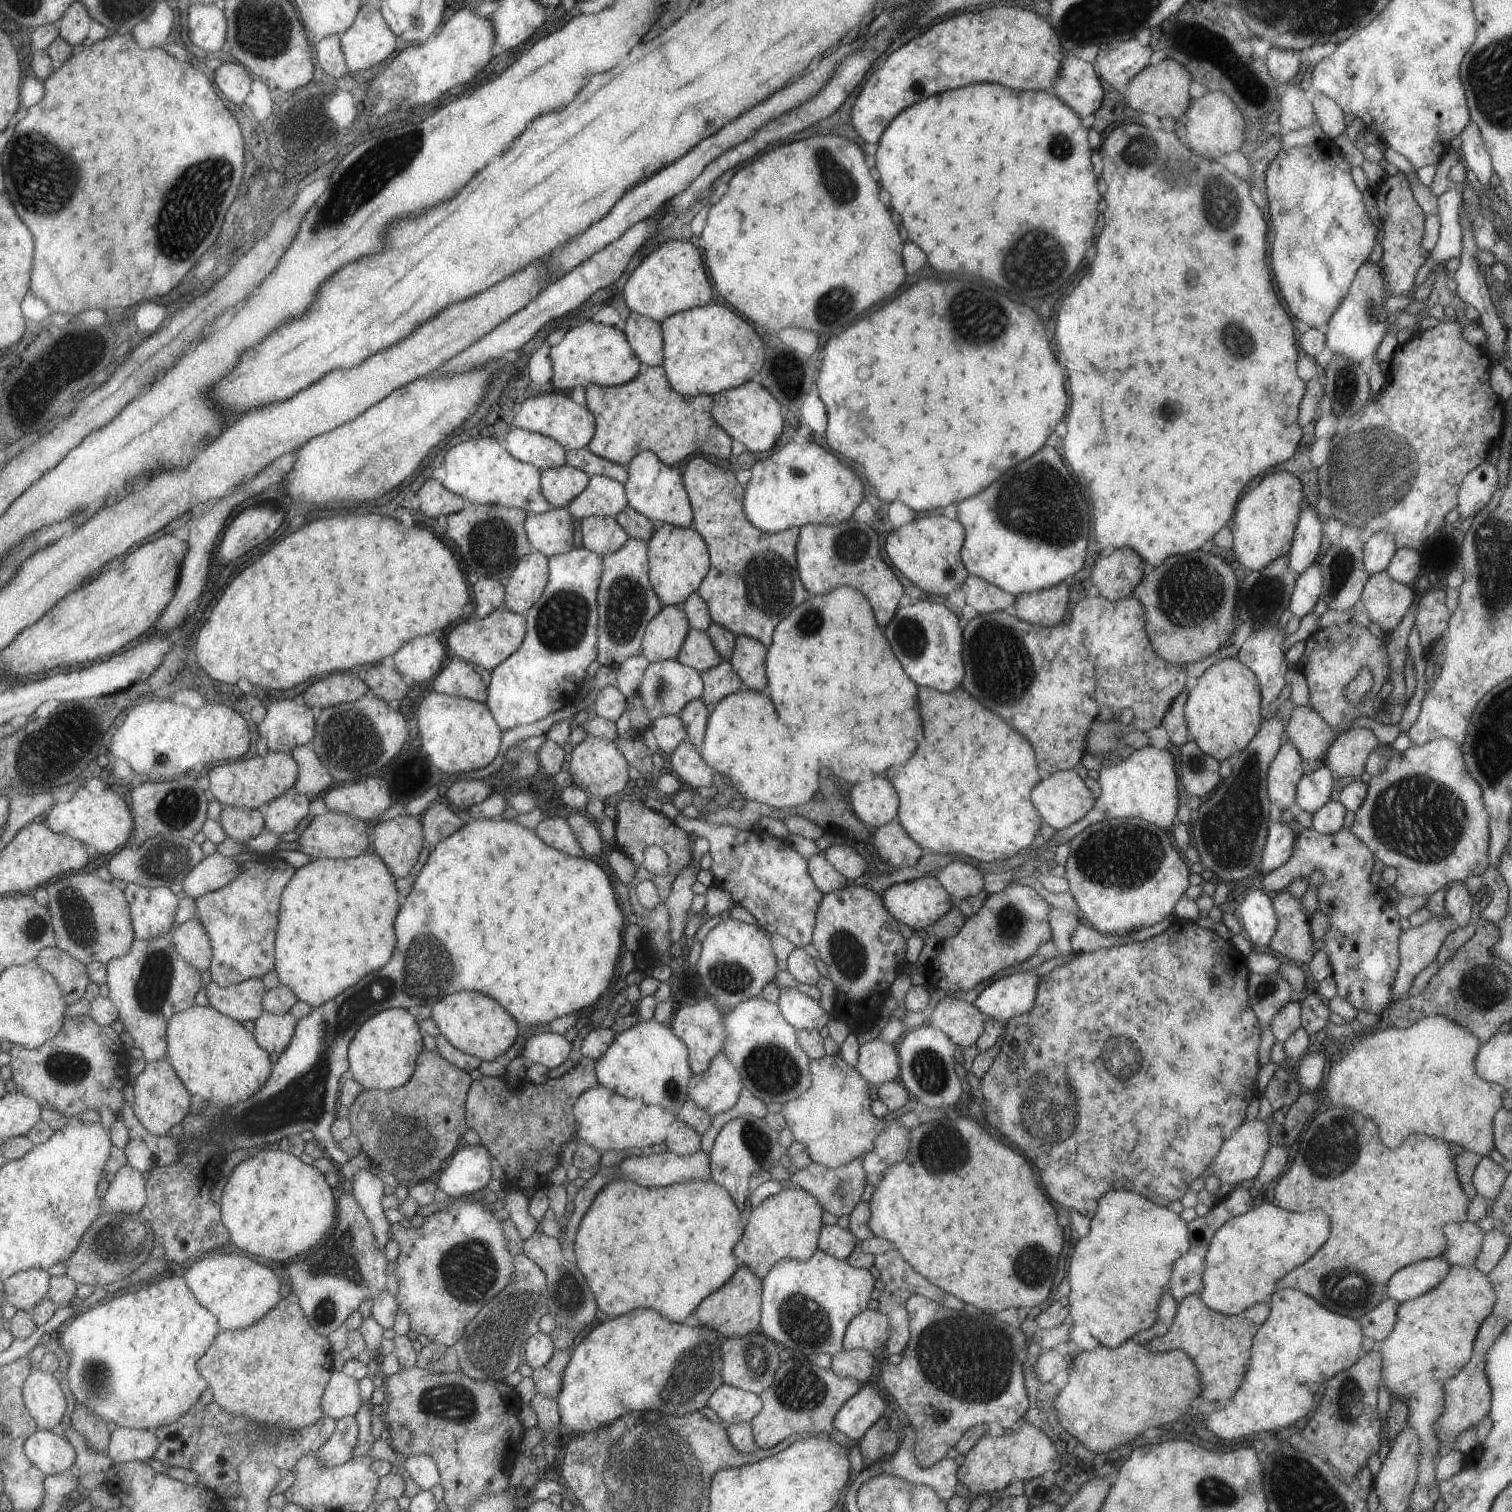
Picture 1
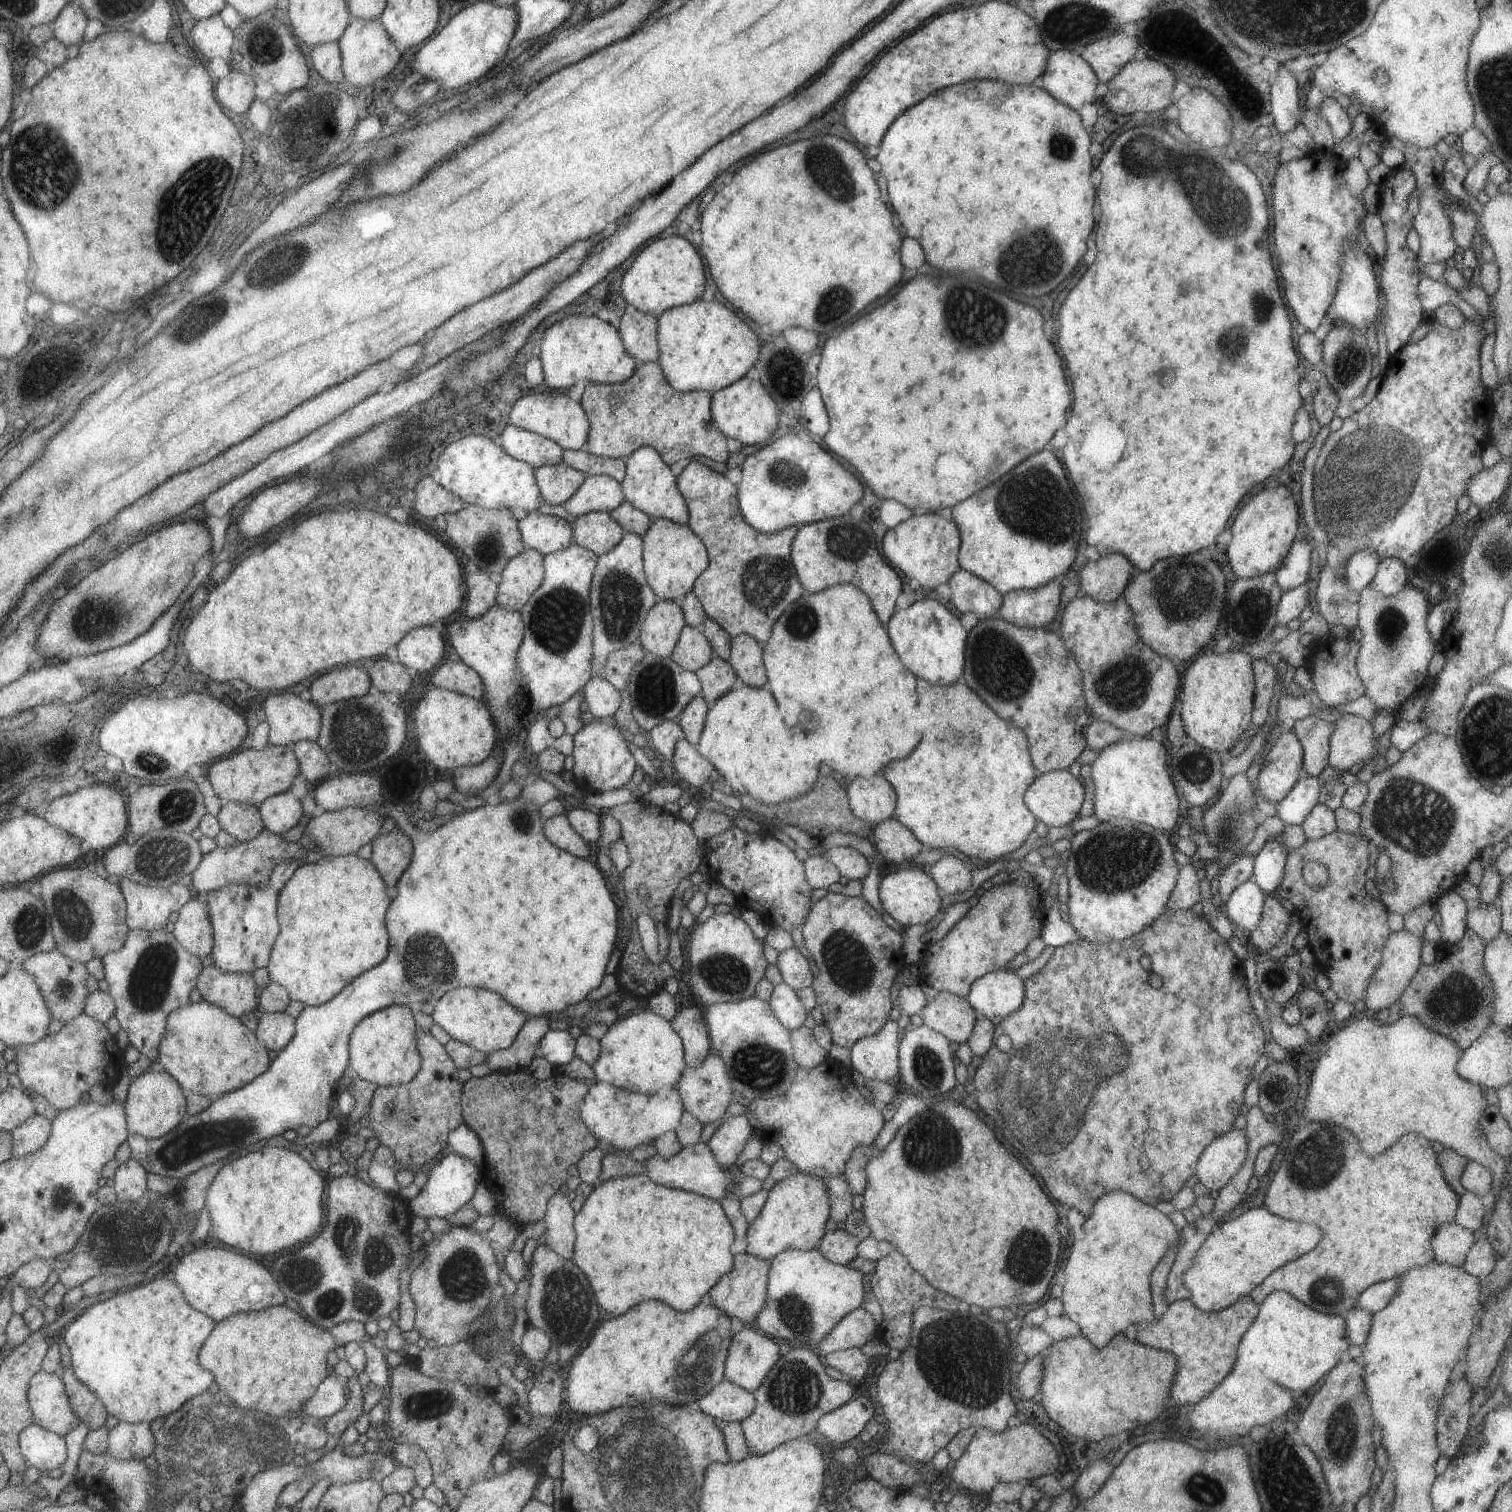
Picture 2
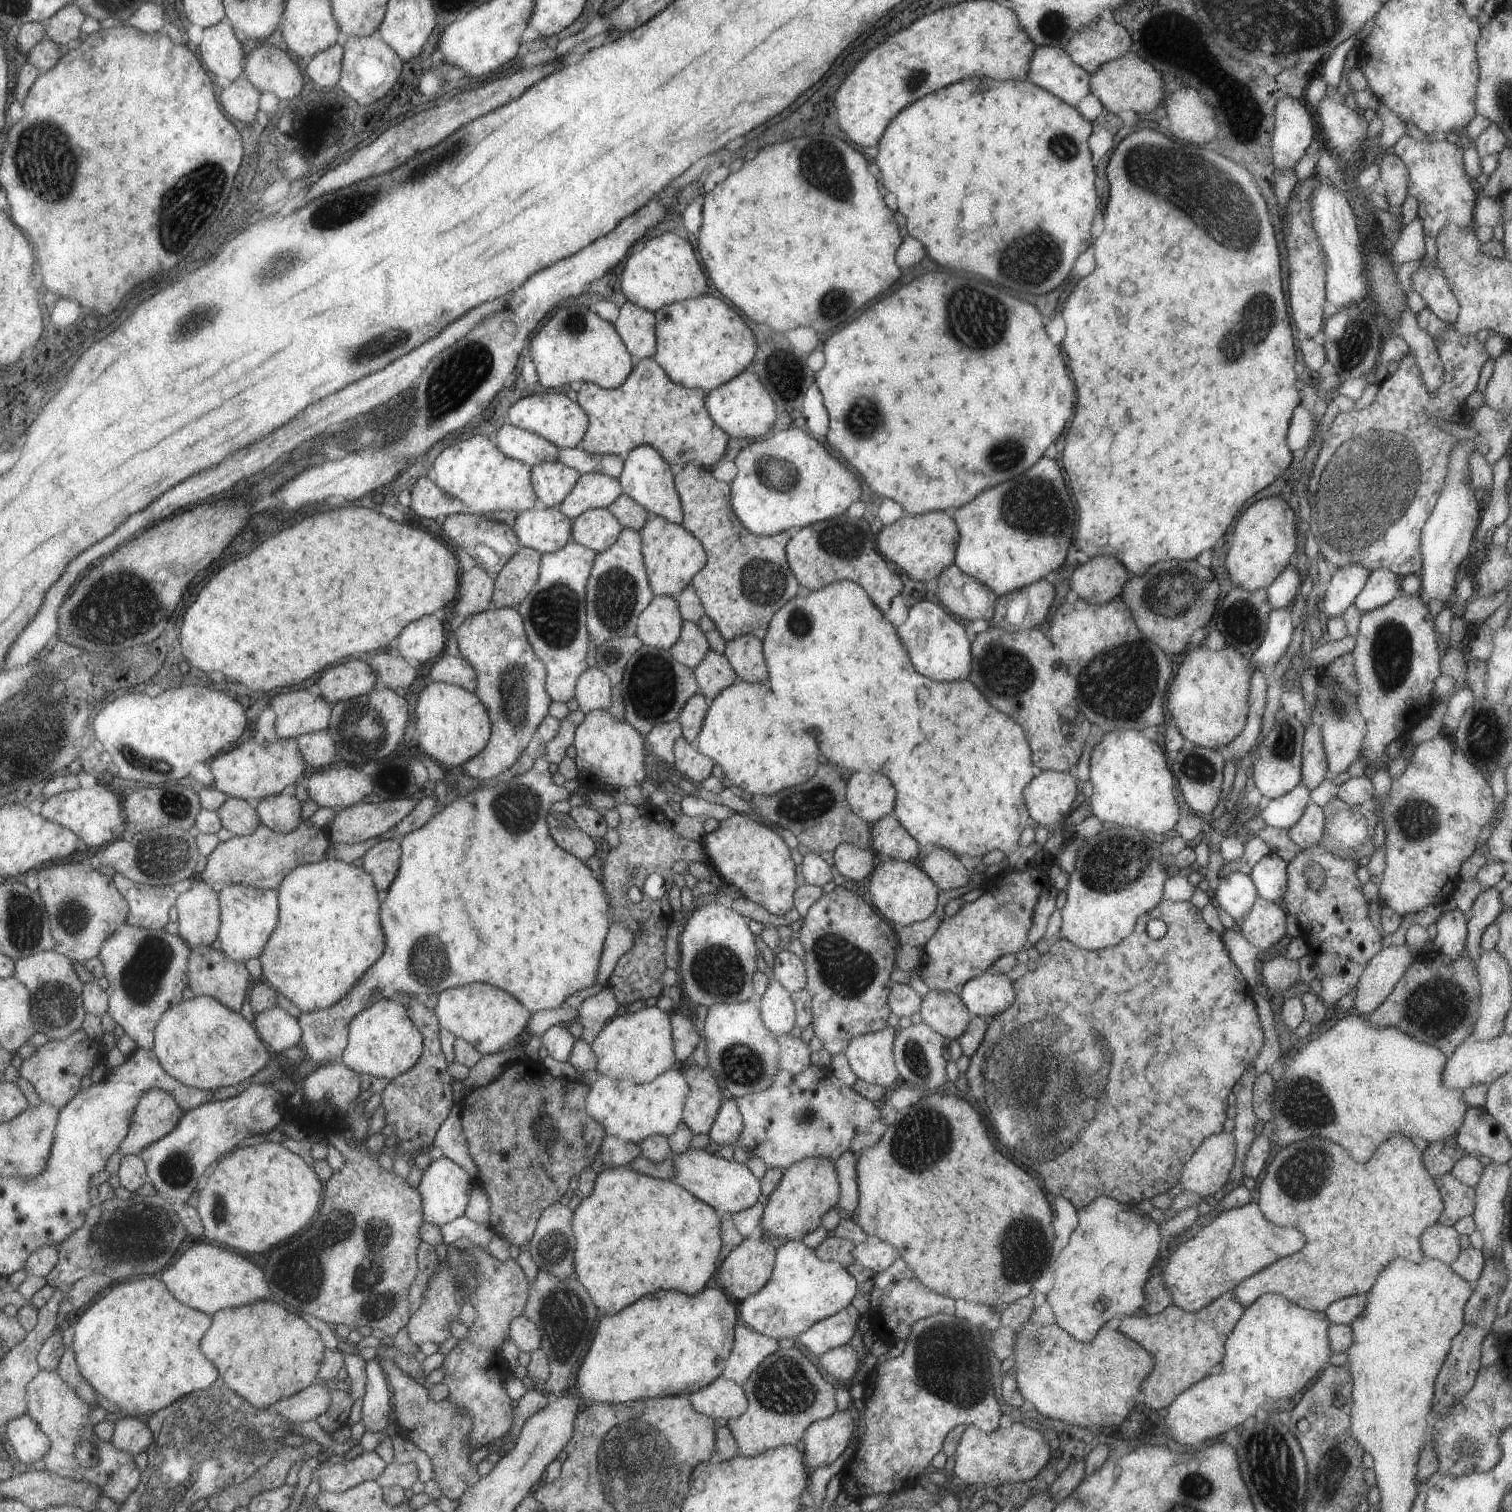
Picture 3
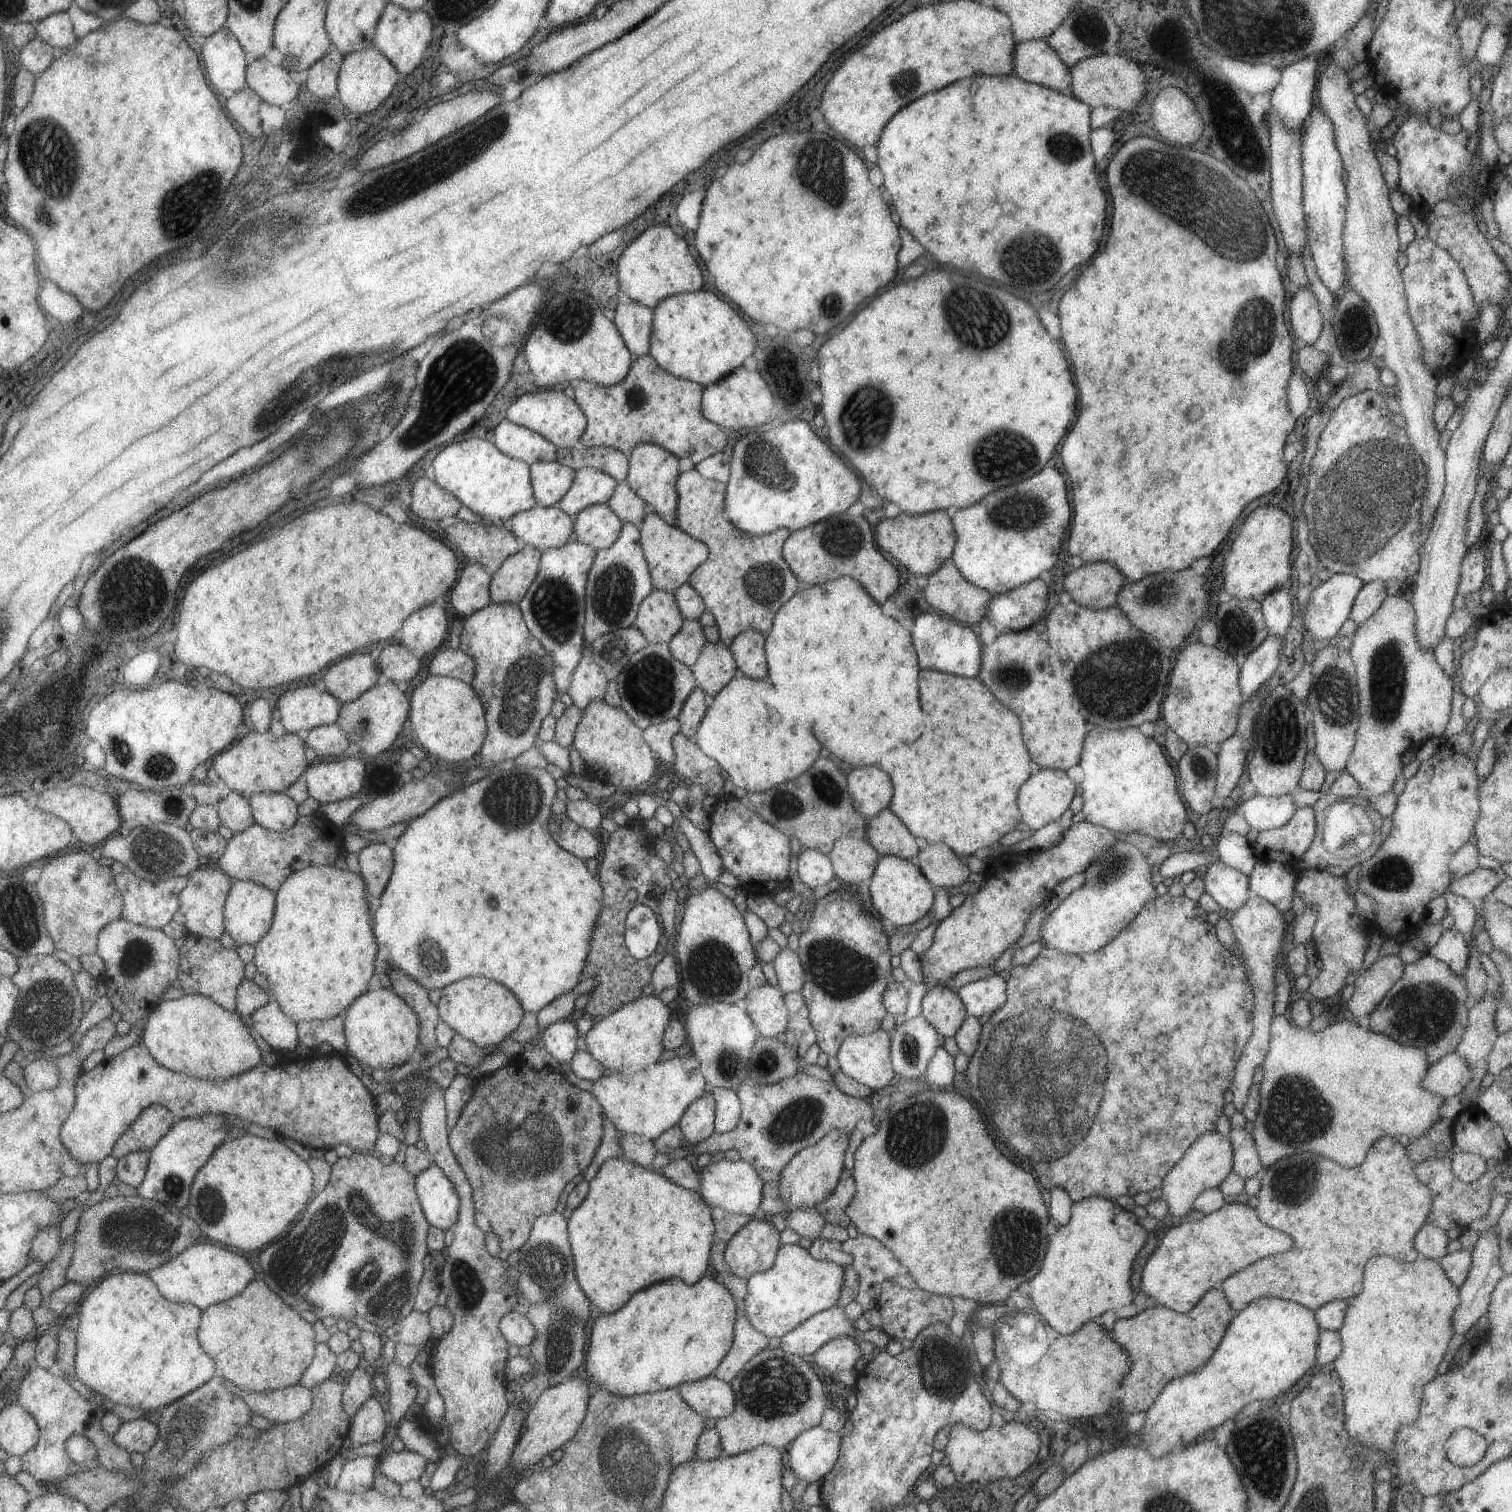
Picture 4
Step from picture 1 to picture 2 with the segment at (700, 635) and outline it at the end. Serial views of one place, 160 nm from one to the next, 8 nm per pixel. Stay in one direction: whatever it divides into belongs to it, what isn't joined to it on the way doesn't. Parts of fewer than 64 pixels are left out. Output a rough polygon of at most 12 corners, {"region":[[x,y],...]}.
{"region":[[685,624],[669,657],[696,671],[714,654],[701,629]]}

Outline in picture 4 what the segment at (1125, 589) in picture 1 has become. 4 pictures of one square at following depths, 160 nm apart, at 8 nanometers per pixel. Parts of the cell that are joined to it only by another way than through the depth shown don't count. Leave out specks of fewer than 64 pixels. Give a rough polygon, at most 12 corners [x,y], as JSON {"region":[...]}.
{"region":[[1109,562],[1083,563],[1063,578],[1071,601],[1116,605],[1126,582]]}

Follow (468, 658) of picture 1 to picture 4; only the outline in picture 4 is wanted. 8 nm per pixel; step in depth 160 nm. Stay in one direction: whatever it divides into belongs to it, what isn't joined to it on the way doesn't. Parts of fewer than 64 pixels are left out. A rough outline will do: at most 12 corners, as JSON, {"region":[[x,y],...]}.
{"region":[[515,603],[464,620],[491,768],[535,746],[559,698]]}

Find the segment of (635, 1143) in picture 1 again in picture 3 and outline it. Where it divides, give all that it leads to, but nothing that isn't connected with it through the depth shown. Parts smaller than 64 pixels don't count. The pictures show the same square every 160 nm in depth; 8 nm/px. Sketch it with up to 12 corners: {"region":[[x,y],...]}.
{"region":[[672,1067],[642,1085],[602,1076],[587,1114],[634,1143],[668,1137],[690,1092]]}

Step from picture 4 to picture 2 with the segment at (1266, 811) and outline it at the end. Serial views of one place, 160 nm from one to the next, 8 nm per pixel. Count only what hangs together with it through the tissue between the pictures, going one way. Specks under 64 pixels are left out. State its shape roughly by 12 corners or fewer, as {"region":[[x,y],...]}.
{"region":[[1302,774],[1275,816],[1300,825],[1318,803],[1318,777]]}

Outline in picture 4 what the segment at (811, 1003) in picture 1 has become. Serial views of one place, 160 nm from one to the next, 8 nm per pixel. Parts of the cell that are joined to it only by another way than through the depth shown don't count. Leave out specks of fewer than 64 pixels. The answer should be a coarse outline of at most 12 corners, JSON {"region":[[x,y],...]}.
{"region":[[750,988],[743,1010],[759,1037],[785,1031],[780,989]]}

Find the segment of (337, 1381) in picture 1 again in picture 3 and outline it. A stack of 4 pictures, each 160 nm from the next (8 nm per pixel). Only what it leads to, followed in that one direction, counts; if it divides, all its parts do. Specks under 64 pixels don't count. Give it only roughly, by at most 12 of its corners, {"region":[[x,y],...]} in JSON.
{"region":[[313,1382],[271,1409],[292,1423],[314,1420],[330,1387]]}

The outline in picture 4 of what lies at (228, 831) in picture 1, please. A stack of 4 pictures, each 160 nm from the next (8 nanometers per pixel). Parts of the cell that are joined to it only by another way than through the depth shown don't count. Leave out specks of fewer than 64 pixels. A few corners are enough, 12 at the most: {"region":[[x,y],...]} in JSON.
{"region":[[227,791],[215,806],[232,834],[254,824],[247,798]]}

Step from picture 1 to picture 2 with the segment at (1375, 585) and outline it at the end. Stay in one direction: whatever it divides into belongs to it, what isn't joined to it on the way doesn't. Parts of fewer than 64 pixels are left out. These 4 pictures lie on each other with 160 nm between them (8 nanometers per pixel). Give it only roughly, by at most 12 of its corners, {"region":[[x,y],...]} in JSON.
{"region":[[1358,592],[1355,671],[1376,712],[1425,687],[1432,601]]}

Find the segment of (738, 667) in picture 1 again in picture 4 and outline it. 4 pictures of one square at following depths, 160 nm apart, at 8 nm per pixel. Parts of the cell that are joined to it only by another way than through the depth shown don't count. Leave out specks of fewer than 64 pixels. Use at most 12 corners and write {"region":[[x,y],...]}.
{"region":[[745,630],[728,647],[738,673],[767,680],[764,636]]}

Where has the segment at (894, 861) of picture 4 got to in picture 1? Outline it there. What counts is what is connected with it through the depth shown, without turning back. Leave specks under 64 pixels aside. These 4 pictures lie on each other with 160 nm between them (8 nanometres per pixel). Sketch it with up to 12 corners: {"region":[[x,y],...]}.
{"region":[[935,877],[894,883],[881,894],[893,919],[911,931],[952,908]]}

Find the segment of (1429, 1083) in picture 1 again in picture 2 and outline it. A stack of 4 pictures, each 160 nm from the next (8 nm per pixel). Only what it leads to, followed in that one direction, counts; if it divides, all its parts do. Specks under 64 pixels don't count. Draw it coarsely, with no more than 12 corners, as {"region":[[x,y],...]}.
{"region":[[1414,1016],[1331,1034],[1301,1123],[1375,1156],[1413,1132],[1506,1185],[1456,1071],[1462,1048]]}

